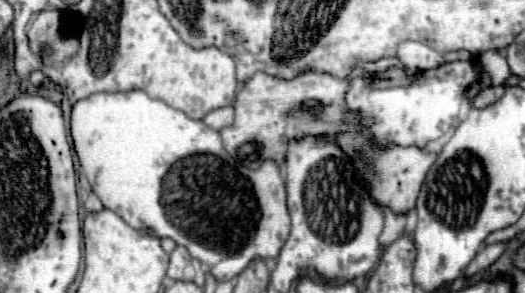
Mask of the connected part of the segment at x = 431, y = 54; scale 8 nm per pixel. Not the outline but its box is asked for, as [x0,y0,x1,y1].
[398,41,444,73]

